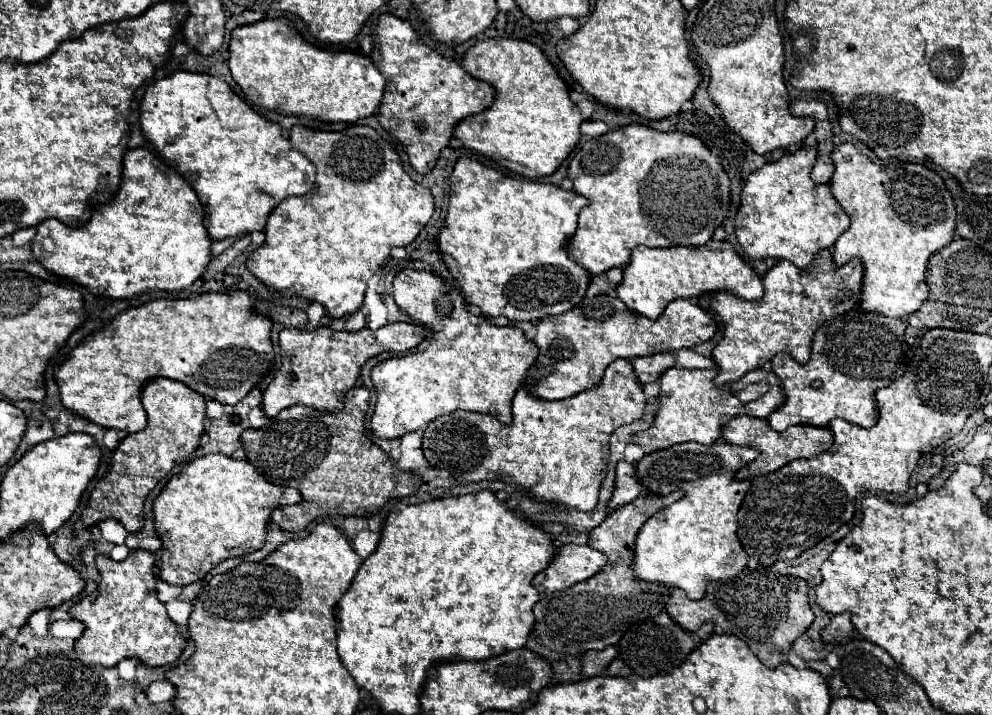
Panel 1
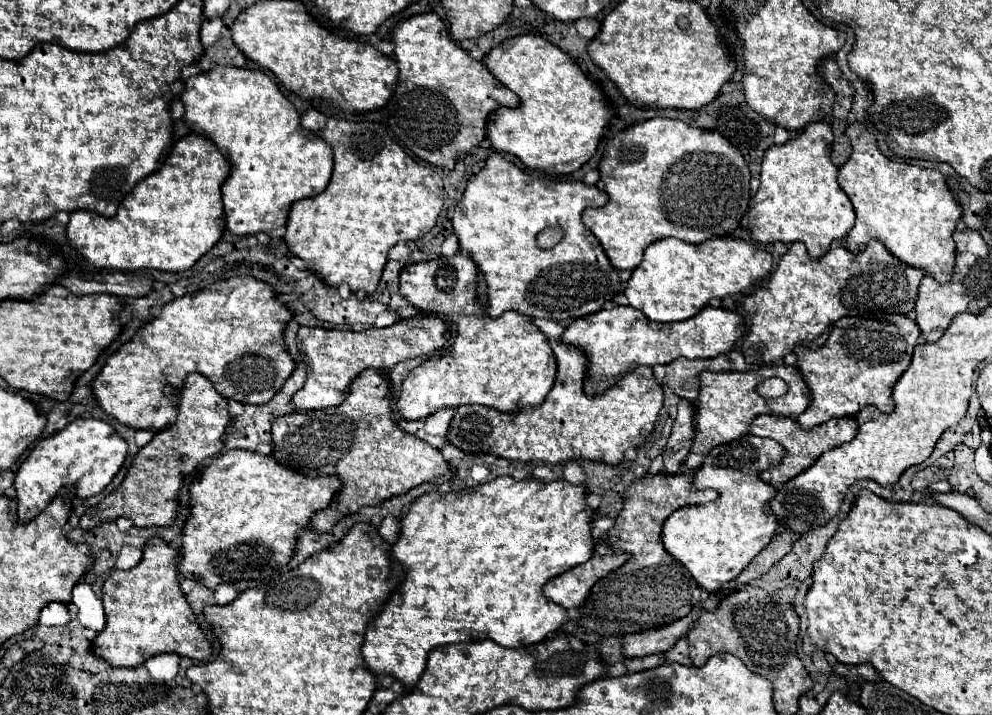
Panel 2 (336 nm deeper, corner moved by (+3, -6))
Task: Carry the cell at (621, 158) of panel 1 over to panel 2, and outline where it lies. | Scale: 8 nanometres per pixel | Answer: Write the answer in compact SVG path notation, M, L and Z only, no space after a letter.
M653 117L621 131L619 135L619 165L609 157L603 157L599 163L601 185L609 195L609 203L601 209L585 209L583 213L583 223L599 239L615 269L633 271L641 263L645 247L659 239L675 237L687 243L703 243L711 237L727 237L739 227L741 217L749 207L751 173L743 155L721 133L701 131L677 119Z

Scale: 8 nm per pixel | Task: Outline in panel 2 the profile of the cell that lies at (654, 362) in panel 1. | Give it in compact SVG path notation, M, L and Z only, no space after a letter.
M727 355L715 359L675 359L667 365L667 375L663 385L673 389L681 399L695 401L699 395L699 375L703 371L731 371L731 361Z

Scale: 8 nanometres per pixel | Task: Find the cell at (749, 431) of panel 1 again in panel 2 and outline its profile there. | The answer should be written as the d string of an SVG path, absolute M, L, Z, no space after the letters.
M759 415L753 425L751 425L751 433L753 435L761 435L761 437L769 437L779 441L781 445L785 445L787 455L783 459L783 463L777 469L771 469L771 483L787 483L789 479L797 477L801 471L805 471L807 467L811 467L825 451L835 449L841 443L847 443L855 437L857 433L857 421L853 417L841 417L841 419L831 419L823 425L817 425L813 429L799 429L799 423L791 417L783 417L783 415Z

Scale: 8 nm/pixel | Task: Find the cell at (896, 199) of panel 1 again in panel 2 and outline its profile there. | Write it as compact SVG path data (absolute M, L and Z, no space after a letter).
M849 123L847 137L851 141L853 153L851 153L849 161L839 167L839 185L851 199L855 213L857 213L855 227L847 235L849 251L861 253L871 239L881 239L885 243L885 247L899 261L913 265L913 267L921 267L927 275L935 277L941 283L949 281L953 275L953 267L955 267L953 231L955 231L957 221L963 211L961 211L961 205L955 201L955 195L949 191L945 177L937 169L923 169L923 167L915 167L915 165L885 157L879 151L877 139L869 133L869 129L863 123Z

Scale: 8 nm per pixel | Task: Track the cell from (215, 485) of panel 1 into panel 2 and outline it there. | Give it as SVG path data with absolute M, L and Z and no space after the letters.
M233 449L217 459L191 483L191 515L183 527L183 559L179 565L181 577L195 577L205 587L215 589L219 583L231 581L261 581L275 569L285 567L293 553L299 533L309 525L313 513L329 507L335 493L341 489L341 479L325 475L309 479L269 455L259 455L245 449Z

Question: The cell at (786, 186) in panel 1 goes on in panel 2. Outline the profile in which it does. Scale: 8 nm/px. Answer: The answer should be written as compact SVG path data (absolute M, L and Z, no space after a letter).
M827 121L809 123L801 133L789 139L783 145L773 145L763 155L761 163L761 185L755 193L755 205L749 209L749 231L753 241L757 243L795 243L801 241L807 245L811 257L821 257L829 251L829 245L837 239L845 239L855 223L855 211L845 195L845 191L837 183L837 165L831 161L831 145L833 145L833 131Z

